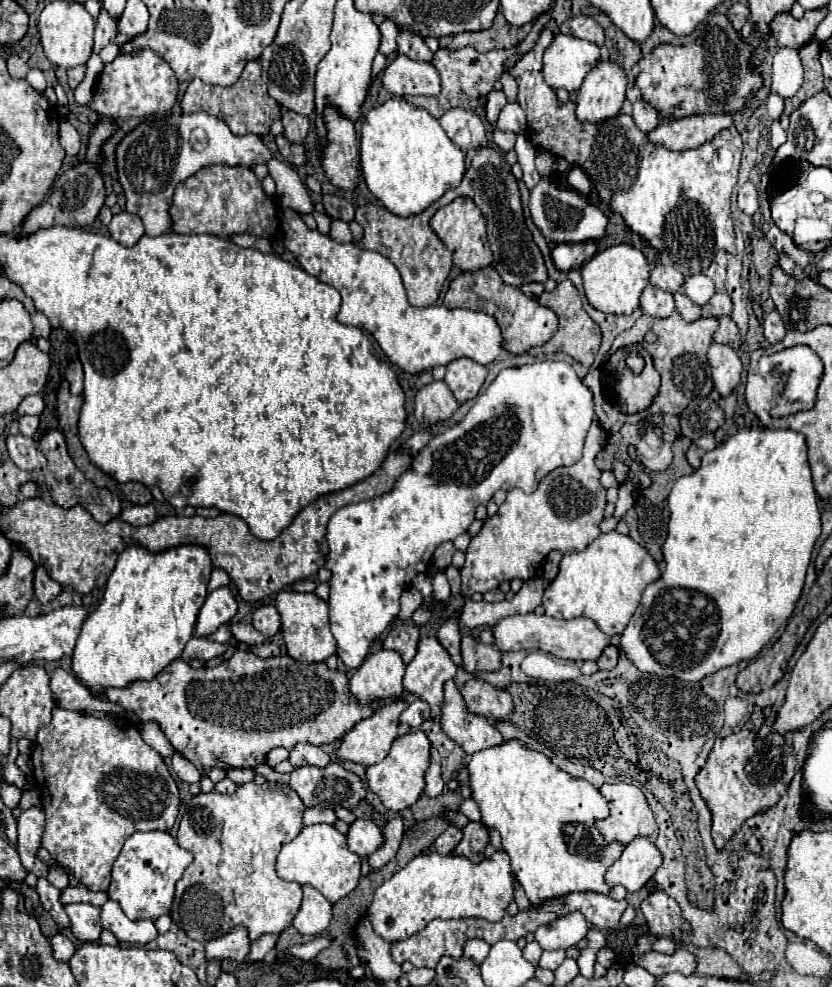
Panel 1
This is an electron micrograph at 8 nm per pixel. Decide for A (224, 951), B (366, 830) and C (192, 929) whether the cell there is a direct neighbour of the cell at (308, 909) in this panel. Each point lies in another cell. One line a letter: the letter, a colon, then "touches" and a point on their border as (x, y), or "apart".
A: apart
B: apart
C: touches (299, 905)

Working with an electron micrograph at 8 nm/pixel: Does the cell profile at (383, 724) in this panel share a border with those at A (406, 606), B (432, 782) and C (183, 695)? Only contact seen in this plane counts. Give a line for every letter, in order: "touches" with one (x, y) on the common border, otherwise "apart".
A: apart
B: apart
C: touches (358, 722)

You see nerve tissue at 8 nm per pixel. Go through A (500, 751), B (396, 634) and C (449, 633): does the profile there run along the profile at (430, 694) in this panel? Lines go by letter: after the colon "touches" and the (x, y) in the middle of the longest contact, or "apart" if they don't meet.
A: apart
B: touches (415, 651)
C: touches (446, 650)

